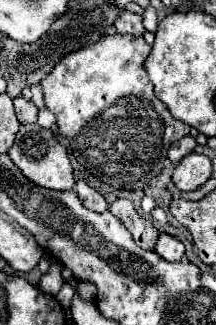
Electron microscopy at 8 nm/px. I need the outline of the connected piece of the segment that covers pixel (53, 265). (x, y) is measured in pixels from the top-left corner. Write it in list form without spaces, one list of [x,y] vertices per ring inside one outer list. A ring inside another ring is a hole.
[[[46,253],[46,259],[50,261],[50,271],[46,275],[42,275],[38,287],[40,287],[40,291],[44,291],[48,295],[56,295],[62,287],[62,265],[48,253]]]

